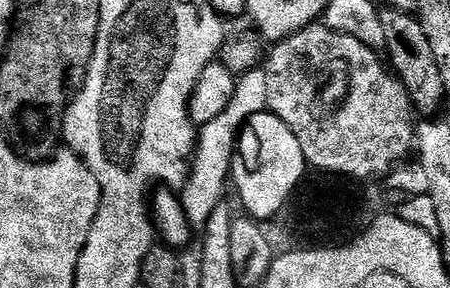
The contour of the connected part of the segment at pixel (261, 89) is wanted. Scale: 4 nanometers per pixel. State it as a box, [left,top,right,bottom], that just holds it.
[181,68,268,226]

